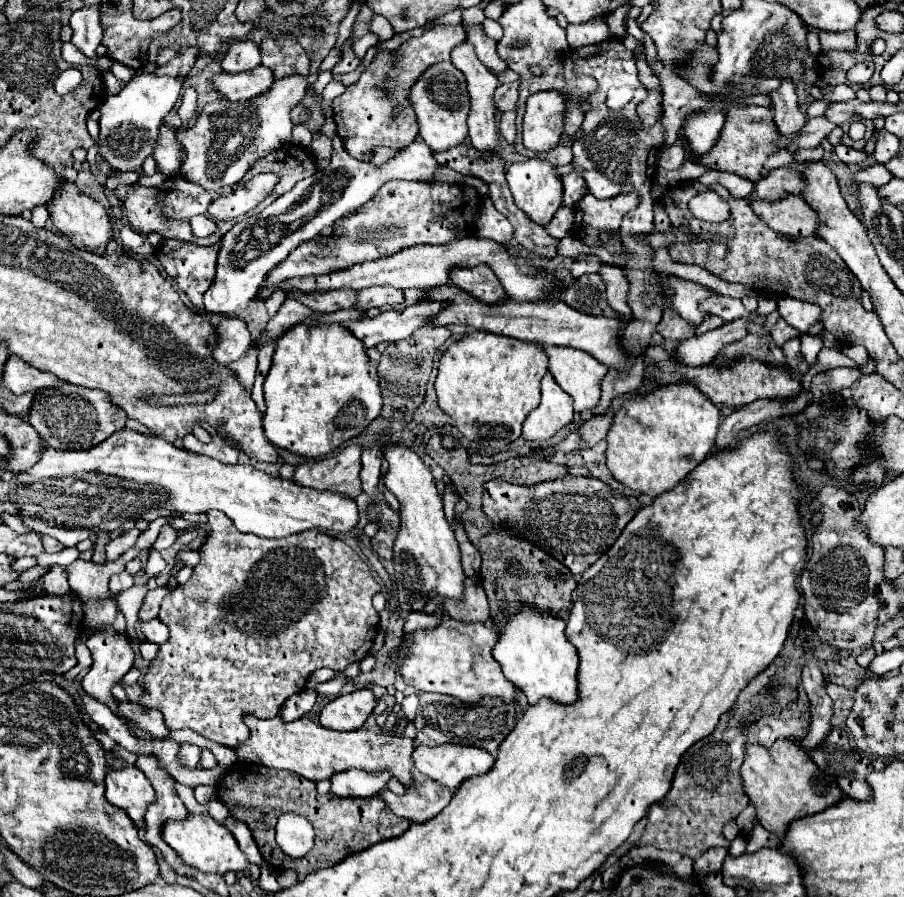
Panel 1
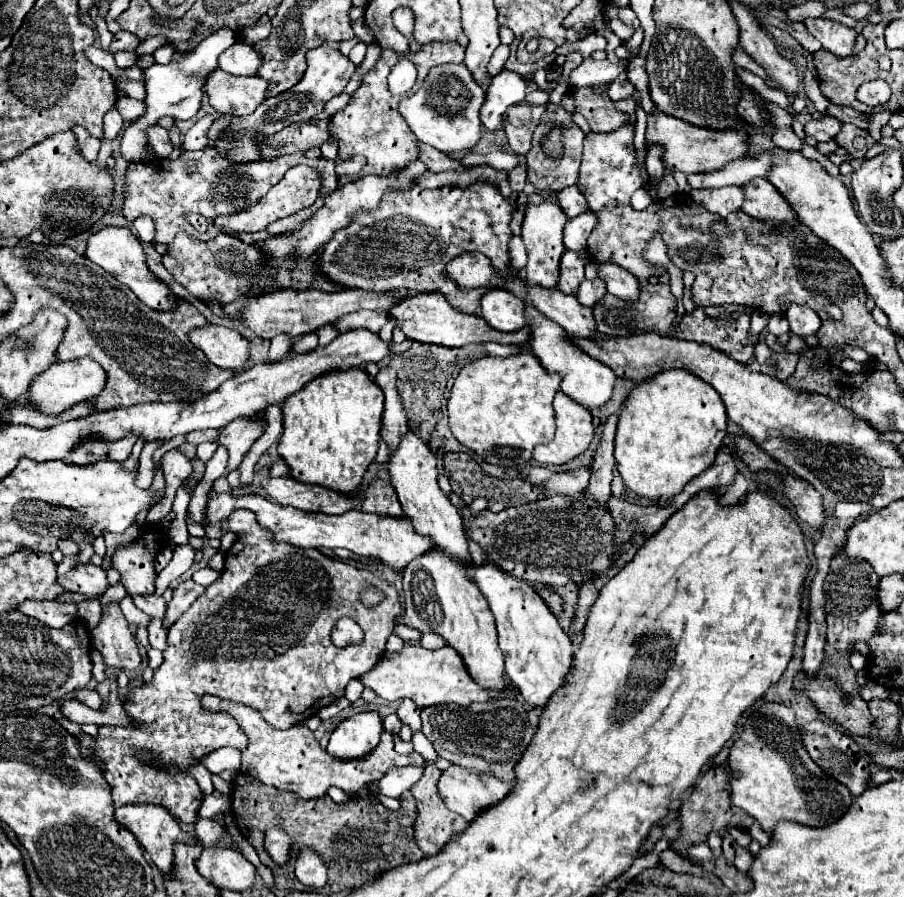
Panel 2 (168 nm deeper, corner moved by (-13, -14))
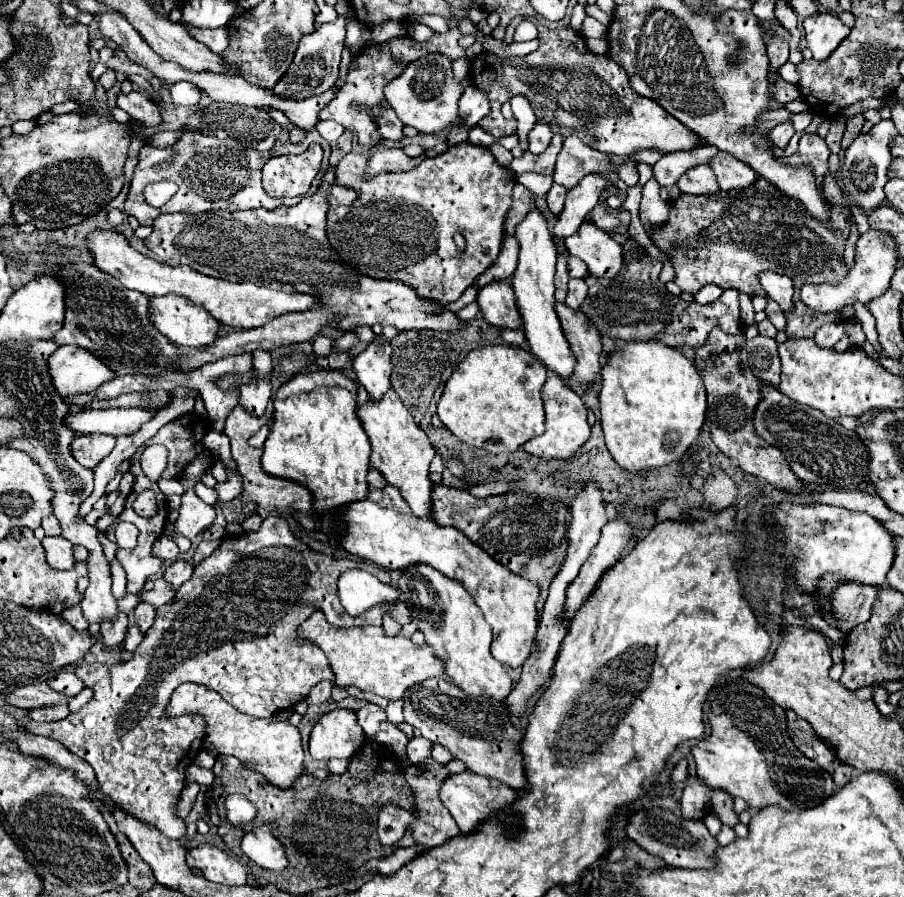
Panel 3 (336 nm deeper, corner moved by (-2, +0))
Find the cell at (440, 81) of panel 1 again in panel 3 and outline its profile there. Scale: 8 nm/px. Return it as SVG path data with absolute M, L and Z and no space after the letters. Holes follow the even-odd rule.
M427 54L415 62L411 62L401 76L391 80L385 92L387 104L397 112L399 120L405 126L415 128L421 134L431 134L435 130L451 128L459 116L457 116L457 102L463 94L463 90L471 84L471 78L465 78L463 82L457 82L453 78L453 68L451 60L441 56L441 54Z

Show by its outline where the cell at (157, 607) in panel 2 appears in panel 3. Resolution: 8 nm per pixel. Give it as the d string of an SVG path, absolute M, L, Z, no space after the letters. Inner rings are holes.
M157 578L153 582L153 588L149 592L143 590L139 594L139 598L143 602L149 602L149 604L153 604L153 606L159 608L159 606L163 606L163 604L167 604L167 602L171 602L175 598L175 588L171 588L171 584L165 584L163 578Z

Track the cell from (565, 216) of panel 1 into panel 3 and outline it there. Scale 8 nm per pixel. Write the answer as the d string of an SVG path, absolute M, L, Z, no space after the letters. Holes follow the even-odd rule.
M587 174L587 176L583 176L583 180L579 180L579 184L575 188L571 188L567 192L565 210L561 212L561 216L557 218L557 224L555 224L555 236L567 238L579 230L587 212L593 210L595 204L599 204L599 196L601 196L605 184L607 184L607 180L603 176Z

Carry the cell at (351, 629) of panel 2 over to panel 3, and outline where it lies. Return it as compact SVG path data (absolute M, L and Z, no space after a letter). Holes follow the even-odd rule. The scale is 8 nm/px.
M315 612L299 626L299 640L307 640L311 644L319 644L325 652L331 670L335 674L333 684L337 688L355 686L363 692L373 692L387 700L399 700L403 692L419 684L431 676L443 676L443 664L433 656L433 650L423 644L415 648L415 644L405 636L387 636L383 628L337 628L331 626L323 612Z

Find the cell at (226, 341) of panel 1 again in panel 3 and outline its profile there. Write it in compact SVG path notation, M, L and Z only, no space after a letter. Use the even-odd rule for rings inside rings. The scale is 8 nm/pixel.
M163 296L163 298L149 298L149 320L151 324L163 332L165 338L173 340L177 346L187 346L187 348L205 348L217 338L219 322L199 304L187 302L183 296Z

